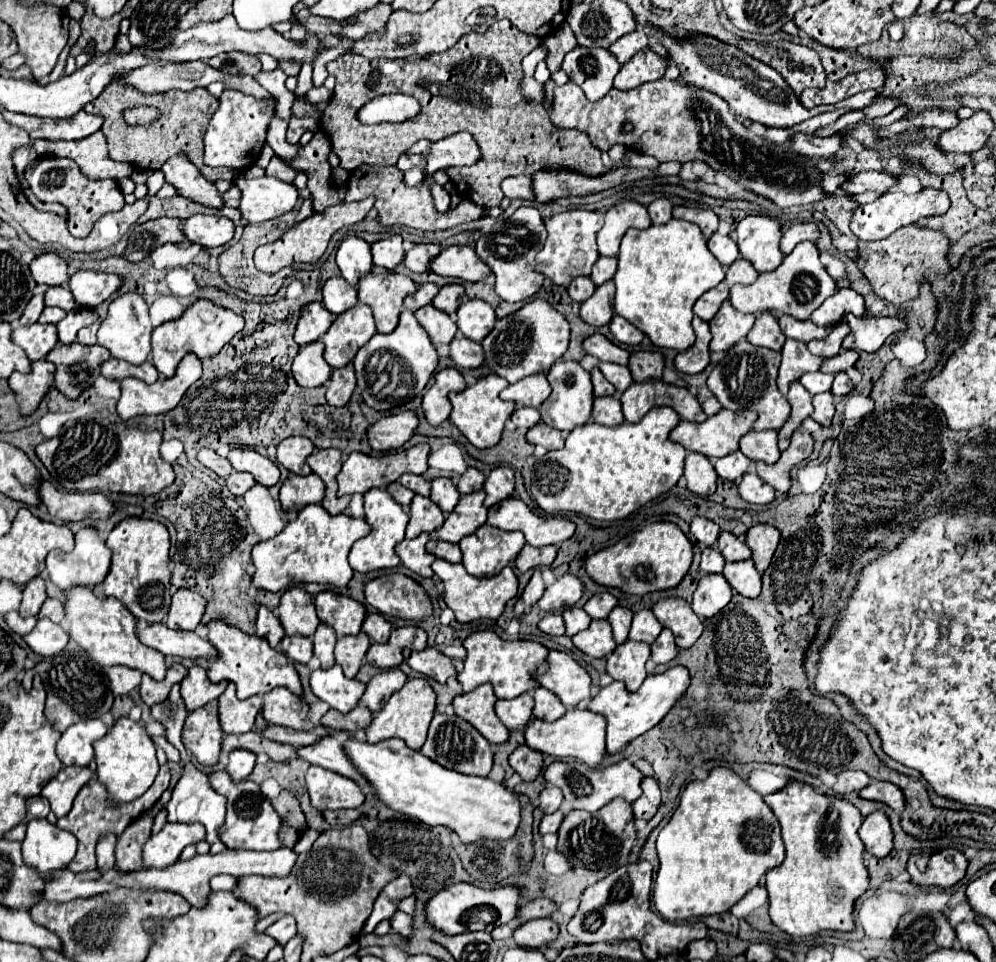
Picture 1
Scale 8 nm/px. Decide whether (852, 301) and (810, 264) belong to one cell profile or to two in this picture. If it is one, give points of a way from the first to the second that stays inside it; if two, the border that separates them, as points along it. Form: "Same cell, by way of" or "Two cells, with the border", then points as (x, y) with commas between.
Two cells, with the border (811, 320), (811, 315), (814, 313), (814, 310), (817, 310), (831, 295), (834, 295), (837, 292), (837, 290)

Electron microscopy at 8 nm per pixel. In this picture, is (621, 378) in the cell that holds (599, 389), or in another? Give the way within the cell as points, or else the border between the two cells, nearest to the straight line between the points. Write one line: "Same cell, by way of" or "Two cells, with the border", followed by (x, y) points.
Two cells, with the border (597, 367), (599, 368), (599, 373), (602, 373), (604, 378), (615, 386), (617, 390), (616, 396)

